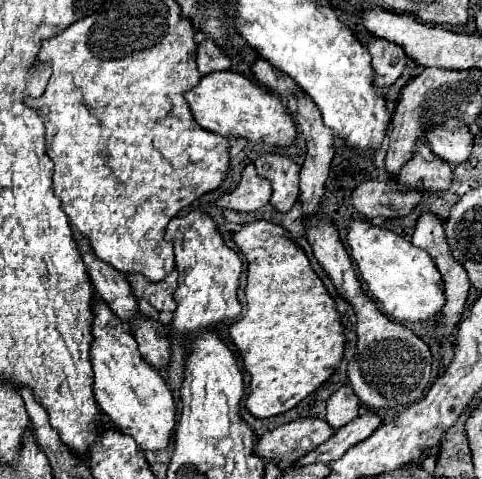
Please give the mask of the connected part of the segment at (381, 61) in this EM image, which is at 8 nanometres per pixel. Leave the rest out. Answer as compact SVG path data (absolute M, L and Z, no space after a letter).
M375 39L367 45L371 57L373 57L373 69L375 69L375 85L379 87L391 87L403 73L409 57L401 49L401 45L393 45L385 39Z

